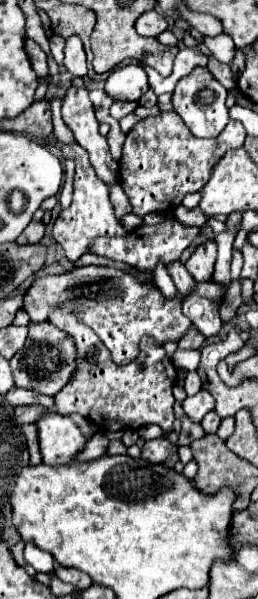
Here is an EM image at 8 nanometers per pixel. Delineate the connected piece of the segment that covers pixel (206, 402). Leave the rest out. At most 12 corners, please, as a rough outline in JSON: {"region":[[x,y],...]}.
{"region":[[201,389],[183,401],[191,421],[201,423],[211,409],[211,393]]}

